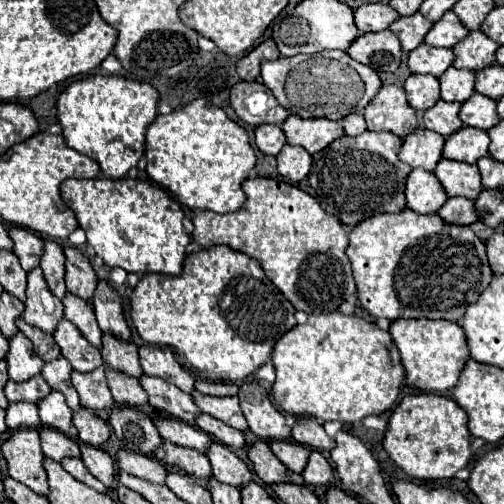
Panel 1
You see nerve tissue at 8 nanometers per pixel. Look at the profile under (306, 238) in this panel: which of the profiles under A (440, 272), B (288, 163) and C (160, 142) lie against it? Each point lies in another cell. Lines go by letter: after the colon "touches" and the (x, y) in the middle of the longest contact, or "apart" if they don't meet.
A: touches (350, 263)
B: touches (287, 180)
C: touches (232, 211)

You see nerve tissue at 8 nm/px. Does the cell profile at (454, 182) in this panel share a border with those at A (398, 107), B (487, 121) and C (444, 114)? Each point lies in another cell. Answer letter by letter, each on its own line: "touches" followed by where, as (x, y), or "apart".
A: apart
B: apart
C: apart

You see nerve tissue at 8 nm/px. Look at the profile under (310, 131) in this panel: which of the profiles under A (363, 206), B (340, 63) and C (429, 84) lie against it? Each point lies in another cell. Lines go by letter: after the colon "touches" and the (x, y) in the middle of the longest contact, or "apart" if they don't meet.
A: touches (329, 144)
B: touches (314, 117)
C: apart

